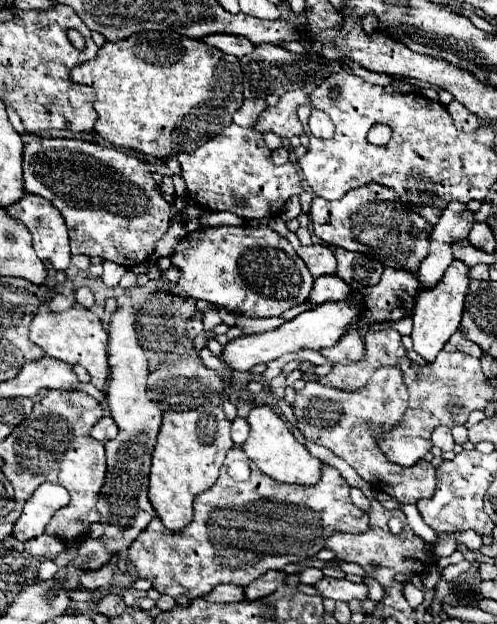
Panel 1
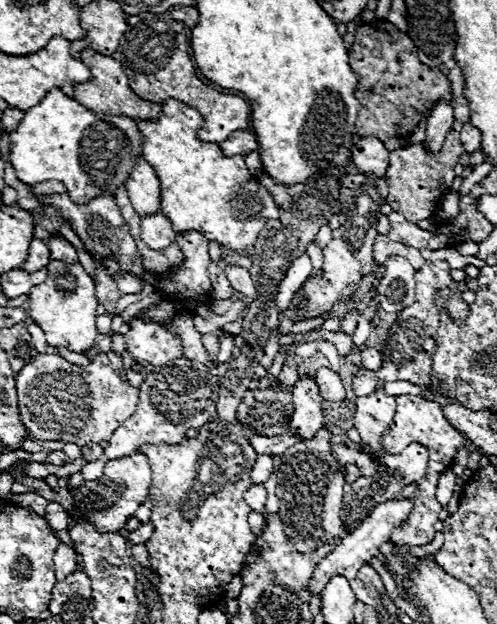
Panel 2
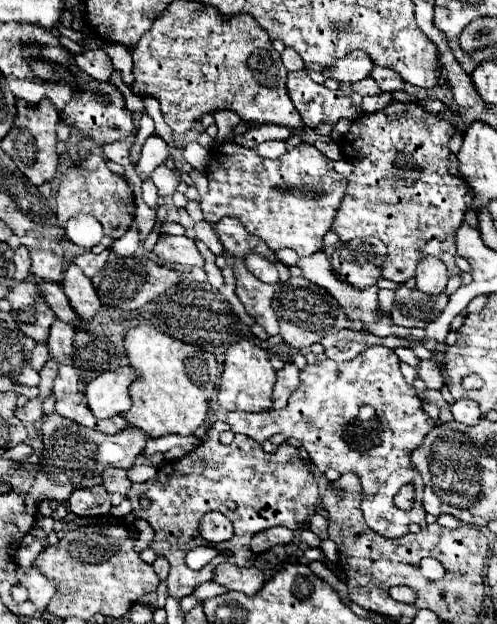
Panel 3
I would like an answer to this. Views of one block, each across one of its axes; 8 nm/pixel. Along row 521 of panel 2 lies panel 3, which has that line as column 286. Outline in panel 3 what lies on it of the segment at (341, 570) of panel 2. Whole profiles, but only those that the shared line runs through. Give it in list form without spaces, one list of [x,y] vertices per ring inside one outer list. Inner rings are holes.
[[[286,364],[282,370],[278,370],[278,380],[274,384],[274,404],[272,408],[274,410],[280,410],[288,404],[288,398],[292,396],[292,392],[298,388],[298,368],[294,364]]]

